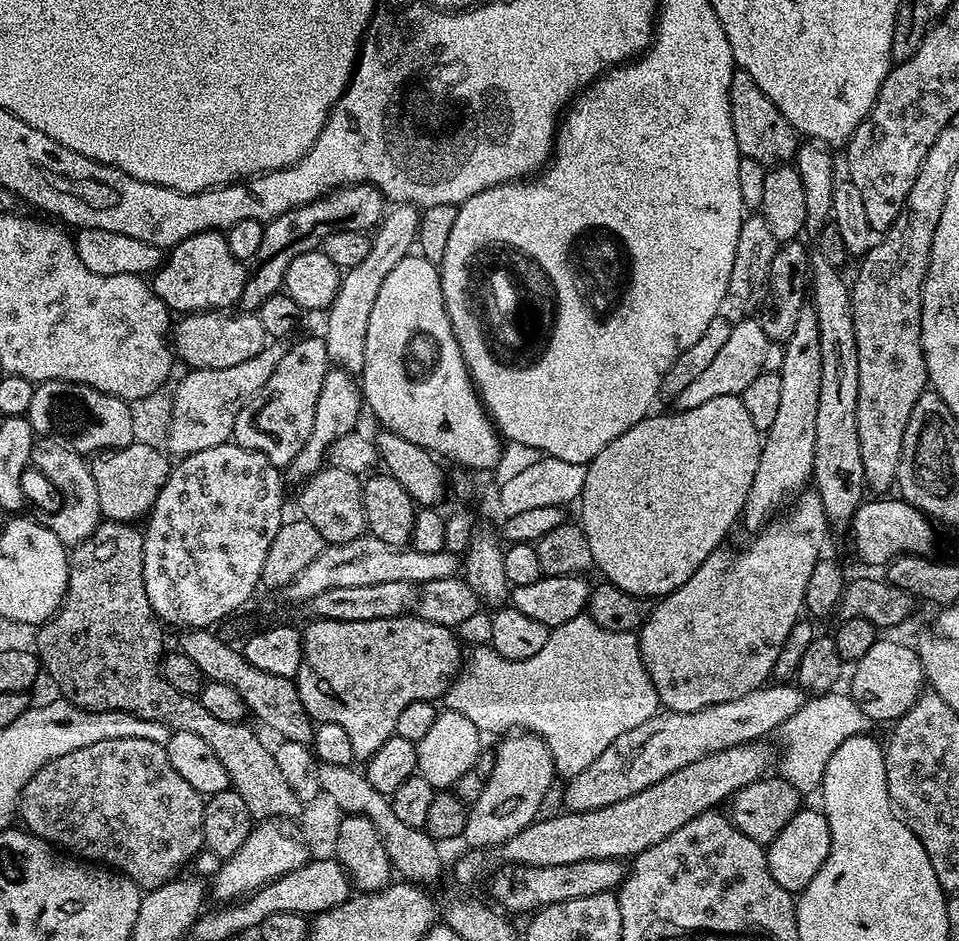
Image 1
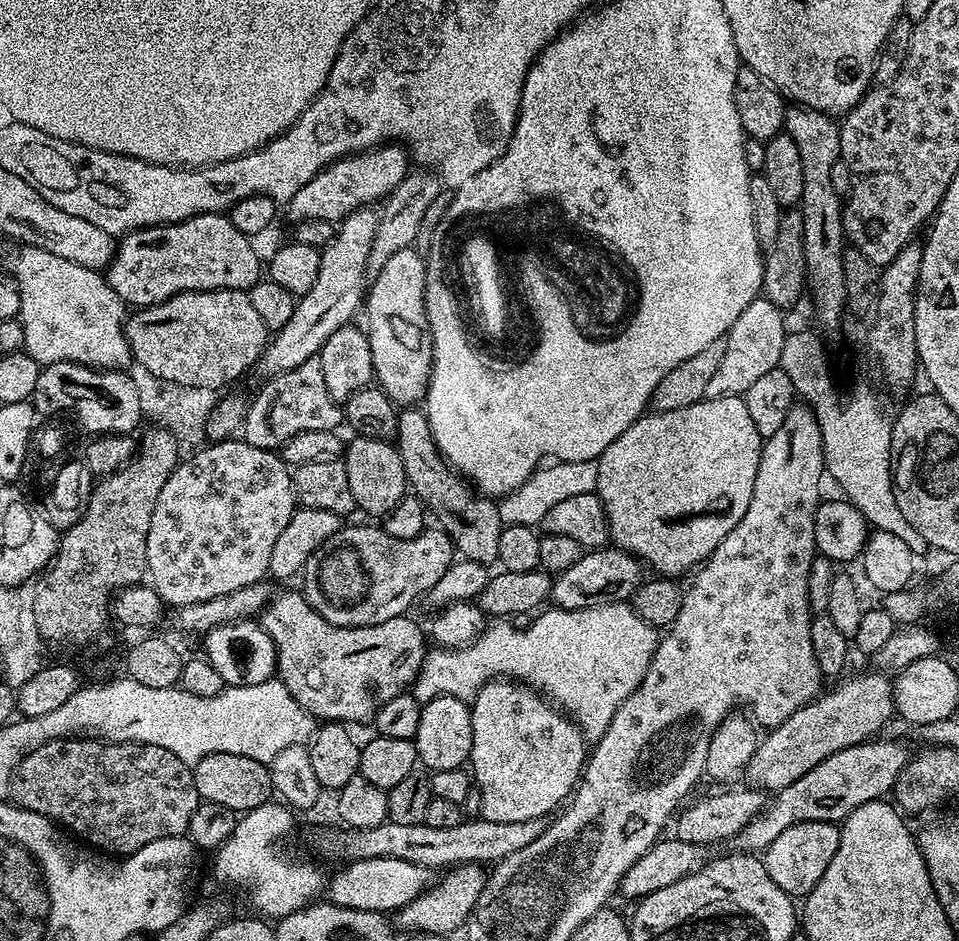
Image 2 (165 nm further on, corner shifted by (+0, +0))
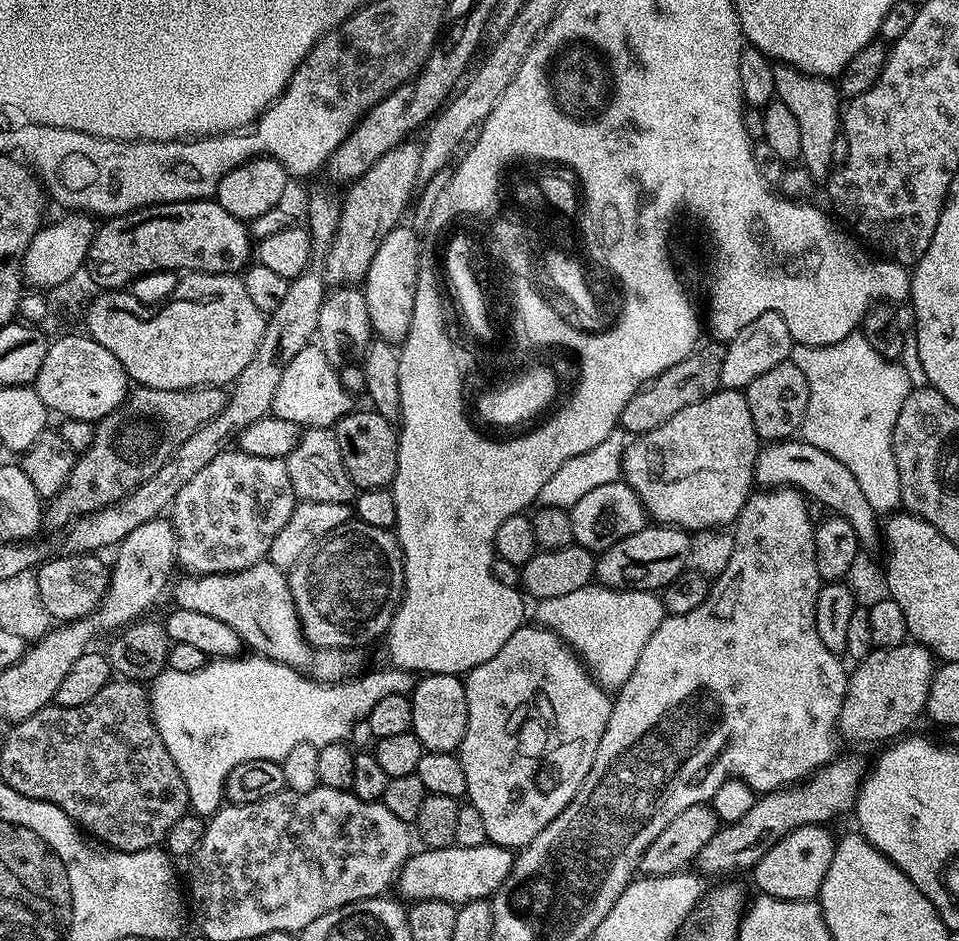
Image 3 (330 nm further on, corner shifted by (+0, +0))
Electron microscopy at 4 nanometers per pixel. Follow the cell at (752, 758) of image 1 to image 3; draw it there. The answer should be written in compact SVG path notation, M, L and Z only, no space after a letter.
M905 642L893 648L876 648L851 669L838 731L852 740L884 740L903 737L919 716L925 715L934 671L934 653L922 644Z

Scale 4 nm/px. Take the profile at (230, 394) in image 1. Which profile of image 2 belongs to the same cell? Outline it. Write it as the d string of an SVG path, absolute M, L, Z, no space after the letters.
M368 206L359 208L356 212L351 212L344 220L339 221L336 237L320 253L318 279L315 280L314 286L310 286L307 294L297 299L294 318L290 318L290 322L286 322L286 326L282 326L282 330L269 339L264 346L263 354L255 363L255 371L260 371L261 377L271 378L282 374L286 370L294 370L294 366L302 366L302 362L306 362L310 357L319 353L320 347L326 342L326 338L330 338L330 334L334 334L334 330L338 330L342 325L349 323L353 319L352 314L355 312L356 306L359 302L361 305L366 294L364 276L366 277L368 272L370 246L374 242L378 219L377 213L372 211L373 209Z

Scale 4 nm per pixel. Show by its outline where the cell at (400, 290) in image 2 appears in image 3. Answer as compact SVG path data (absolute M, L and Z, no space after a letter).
M397 226L390 229L386 238L382 238L382 246L378 246L378 254L374 254L374 262L370 262L370 270L362 281L373 333L394 345L399 345L406 338L412 325L421 247L421 237L411 227Z

